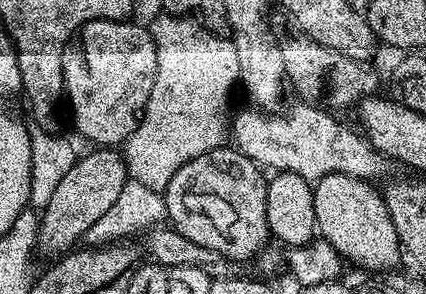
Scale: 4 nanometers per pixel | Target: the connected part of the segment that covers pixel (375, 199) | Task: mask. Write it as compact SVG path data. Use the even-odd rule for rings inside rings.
M344 174L320 178L313 186L313 212L317 212L315 228L318 237L348 261L354 260L367 270L391 270L401 255L397 228L393 228L382 193L371 186L374 185L368 179Z

